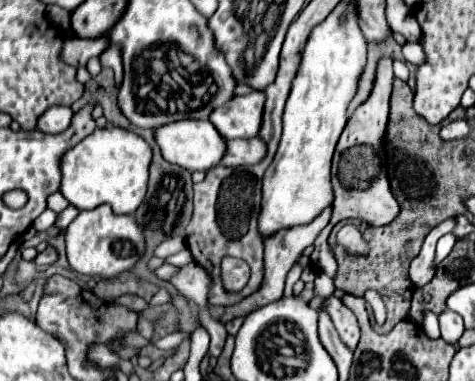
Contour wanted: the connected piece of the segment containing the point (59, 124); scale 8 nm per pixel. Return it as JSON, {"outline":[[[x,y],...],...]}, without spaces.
{"outline":[[[50,107],[38,119],[38,131],[42,133],[62,133],[72,123],[74,111],[70,107]]]}

